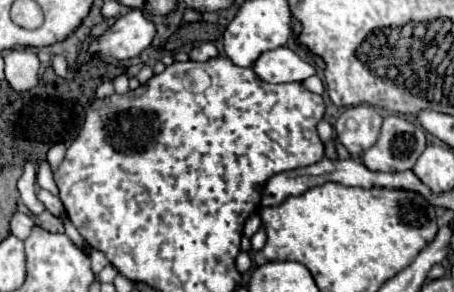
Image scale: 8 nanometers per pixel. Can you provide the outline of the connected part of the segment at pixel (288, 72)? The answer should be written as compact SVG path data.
M278 47L262 53L258 61L252 65L254 73L266 83L288 83L288 81L304 81L314 75L314 67L302 61L288 47Z

